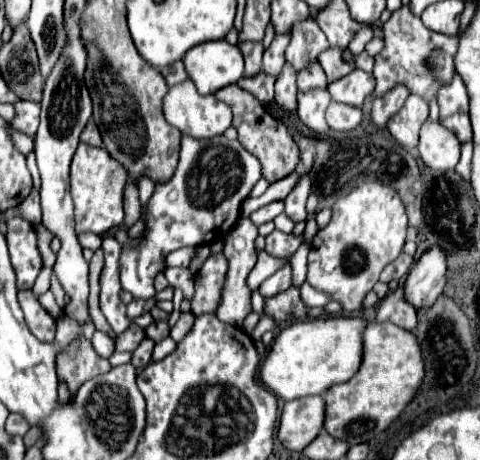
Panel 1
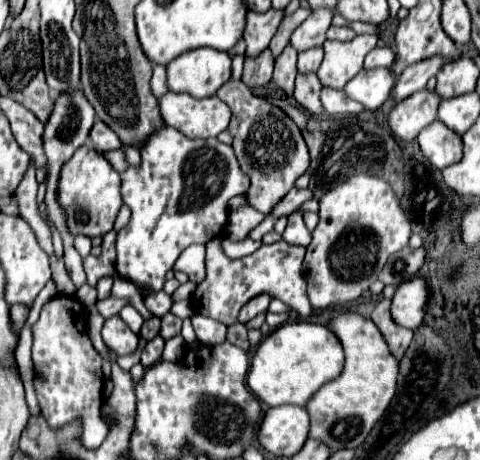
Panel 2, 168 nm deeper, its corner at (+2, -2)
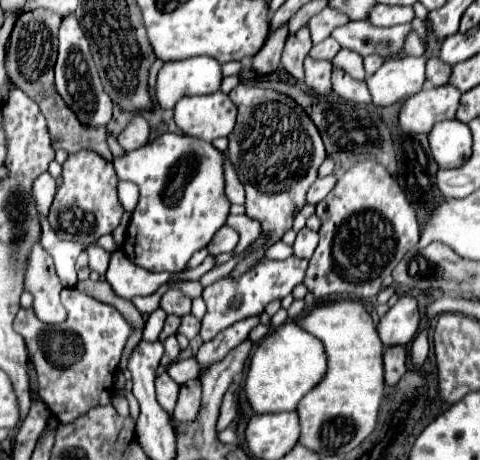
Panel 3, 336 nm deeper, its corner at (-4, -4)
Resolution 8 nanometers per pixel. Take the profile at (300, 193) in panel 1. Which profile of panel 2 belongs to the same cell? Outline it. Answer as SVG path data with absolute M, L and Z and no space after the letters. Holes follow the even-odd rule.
M296 210L296 212L292 212L292 214L288 216L288 226L286 226L286 230L284 230L282 236L284 236L284 240L286 240L288 244L308 246L308 242L310 242L312 238L310 238L310 232L308 232L304 220L302 220L302 212L300 212L300 210Z

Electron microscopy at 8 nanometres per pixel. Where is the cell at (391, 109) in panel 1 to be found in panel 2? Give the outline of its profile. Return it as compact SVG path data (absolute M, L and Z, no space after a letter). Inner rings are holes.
M432 58L428 62L418 62L416 66L408 66L408 70L404 70L404 74L398 76L398 80L392 88L392 100L400 102L418 90L424 90L428 78L436 76L436 72L444 64L446 64L444 58Z

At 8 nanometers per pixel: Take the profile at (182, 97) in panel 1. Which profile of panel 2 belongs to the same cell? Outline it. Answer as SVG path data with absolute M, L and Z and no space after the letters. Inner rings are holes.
M186 92L164 94L160 114L166 126L184 132L188 138L218 136L230 122L230 110L218 96L198 100Z

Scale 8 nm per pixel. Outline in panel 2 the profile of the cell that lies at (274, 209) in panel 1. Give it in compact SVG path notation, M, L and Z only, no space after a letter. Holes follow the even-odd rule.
M292 188L274 208L272 208L272 212L270 212L270 216L274 216L274 218L280 218L280 216L288 216L288 214L292 214L296 208L300 208L306 200L310 200L312 198L312 192L310 190L296 190L296 188Z

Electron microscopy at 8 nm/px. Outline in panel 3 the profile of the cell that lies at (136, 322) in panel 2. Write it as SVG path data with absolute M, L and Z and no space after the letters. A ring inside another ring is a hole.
M76 288L62 290L62 304L68 310L68 318L62 324L44 324L34 316L32 308L22 308L14 320L14 330L26 340L28 358L34 364L34 370L38 376L36 380L38 380L40 398L50 408L50 412L60 420L60 424L72 424L78 416L86 414L90 408L112 402L112 392L114 392L112 386L114 386L114 374L116 374L118 362L110 362L110 358L122 356L124 344L132 328L114 306L102 304L90 294L80 292Z

